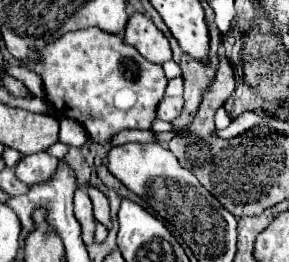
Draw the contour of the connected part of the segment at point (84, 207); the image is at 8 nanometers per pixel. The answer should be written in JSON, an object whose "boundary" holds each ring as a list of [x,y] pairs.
{"boundary":[[[76,190],[74,194],[74,216],[82,226],[84,244],[90,244],[94,240],[94,216],[92,216],[92,202],[84,190]]]}

